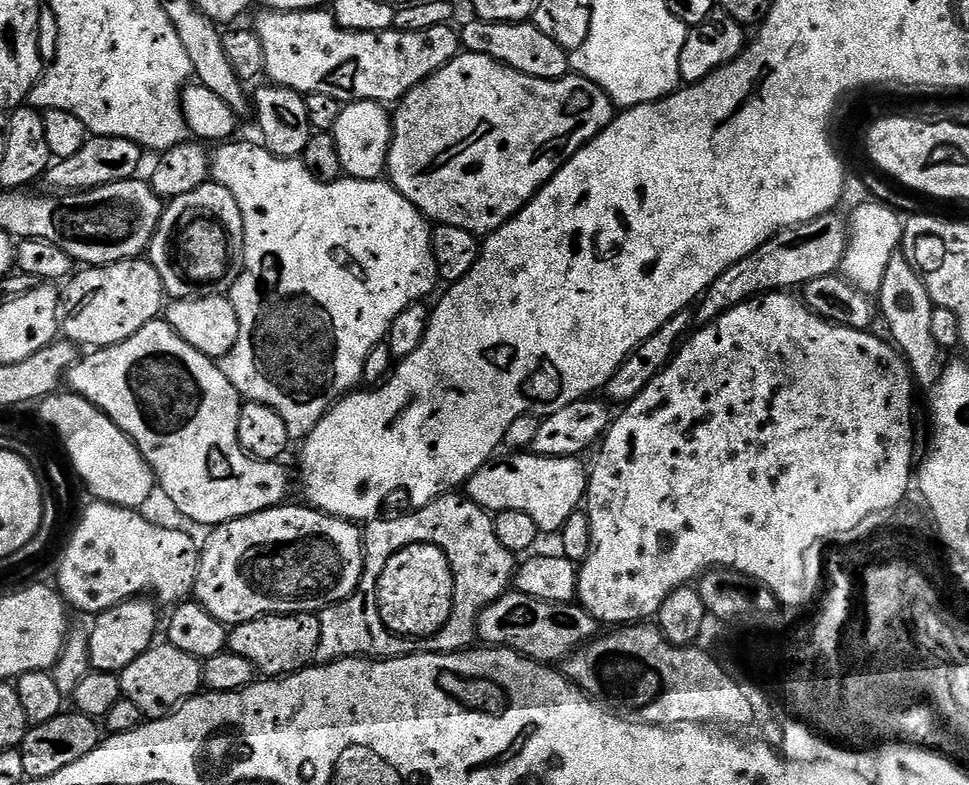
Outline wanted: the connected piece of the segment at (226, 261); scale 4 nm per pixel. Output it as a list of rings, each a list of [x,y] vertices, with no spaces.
[[[209,182],[198,186],[194,190],[190,190],[190,194],[182,194],[178,198],[167,201],[162,218],[158,222],[156,232],[152,236],[152,240],[148,243],[146,253],[147,259],[151,260],[154,270],[158,270],[158,274],[164,283],[165,293],[172,300],[193,300],[199,296],[222,296],[231,293],[234,282],[240,277],[240,269],[242,267],[242,257],[244,255],[244,219],[238,210],[238,202],[234,202],[234,194],[230,194],[230,190],[226,190],[221,184]]]

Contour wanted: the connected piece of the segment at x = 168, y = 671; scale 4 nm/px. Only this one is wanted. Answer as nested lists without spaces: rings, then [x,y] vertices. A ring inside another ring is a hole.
[[[167,642],[153,643],[151,648],[134,658],[134,662],[130,662],[130,666],[123,668],[118,675],[123,699],[134,702],[134,706],[138,706],[138,710],[142,710],[148,718],[161,715],[160,704],[179,706],[185,700],[192,699],[202,688],[201,661]]]

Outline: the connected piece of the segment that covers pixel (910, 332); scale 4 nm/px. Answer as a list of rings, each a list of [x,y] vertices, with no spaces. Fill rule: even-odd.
[[[897,250],[886,265],[886,274],[882,274],[882,286],[878,293],[878,312],[888,323],[887,335],[901,356],[908,362],[908,367],[915,383],[927,390],[935,389],[940,383],[946,367],[942,350],[938,342],[934,342],[934,334],[930,334],[930,322],[934,318],[934,305],[926,286],[922,282],[920,272]]]

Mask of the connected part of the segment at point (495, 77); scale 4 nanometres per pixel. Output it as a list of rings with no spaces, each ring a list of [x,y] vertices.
[[[464,52],[455,56],[446,66],[442,66],[433,76],[414,86],[414,90],[410,90],[395,105],[392,116],[392,145],[388,151],[386,176],[422,215],[428,217],[429,221],[446,226],[459,226],[462,230],[470,230],[474,235],[484,238],[489,232],[497,232],[509,218],[518,215],[524,205],[552,179],[552,175],[559,170],[564,161],[570,159],[582,145],[589,144],[612,121],[613,115],[614,105],[610,97],[584,76],[569,74],[561,80],[543,80],[522,74],[505,64],[499,64],[489,56]]]

